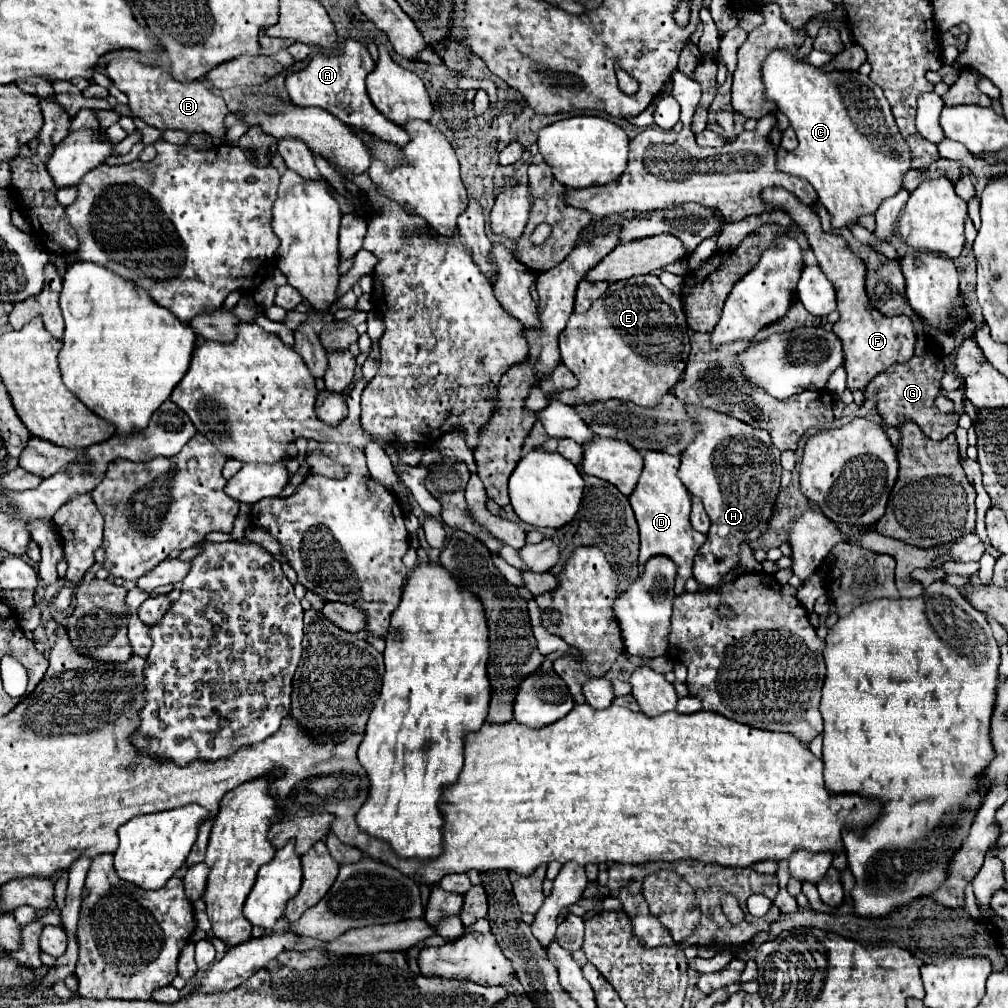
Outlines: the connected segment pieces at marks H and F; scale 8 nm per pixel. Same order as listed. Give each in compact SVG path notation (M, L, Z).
M682 404L686 414L694 420L694 426L698 426L698 432L682 452L678 476L688 492L702 500L712 520L708 540L694 560L696 582L710 588L716 586L730 568L738 566L740 544L764 532L780 490L780 450L762 428L754 428L712 408Z
M764 188L762 190L762 200L774 208L782 208L796 224L802 228L806 234L814 256L818 260L818 266L826 274L826 278L834 284L836 296L838 296L838 312L840 320L834 324L834 334L842 340L844 348L844 368L848 372L848 388L854 394L854 402L862 404L864 402L864 388L866 384L886 368L898 362L908 362L914 356L914 344L916 344L916 332L914 324L908 316L898 314L894 318L886 318L880 312L874 312L870 308L870 300L864 290L864 276L866 276L866 266L858 256L854 256L848 248L846 242L836 236L828 234L820 226L818 214L812 210L812 206L806 206L804 202L798 202L794 194L790 194L784 188Z

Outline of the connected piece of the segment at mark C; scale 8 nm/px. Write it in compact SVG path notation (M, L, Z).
M774 48L762 62L762 80L766 88L764 98L774 102L790 120L800 142L794 152L778 150L778 168L786 174L806 178L814 186L818 200L832 216L832 226L848 226L862 214L874 214L878 202L886 196L894 196L894 192L902 188L902 176L910 170L910 148L896 128L882 88L878 88L868 76L850 70L826 72L812 66L808 58L800 60L786 48Z

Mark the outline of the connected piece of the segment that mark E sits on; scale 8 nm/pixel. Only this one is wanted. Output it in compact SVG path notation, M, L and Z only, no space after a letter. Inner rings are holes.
M654 274L618 280L608 286L608 294L600 296L588 312L572 314L560 334L562 364L578 378L578 386L552 394L534 386L524 400L524 408L536 412L552 400L576 404L578 400L594 402L608 398L654 406L684 374L688 354L690 338L680 296L668 290Z

